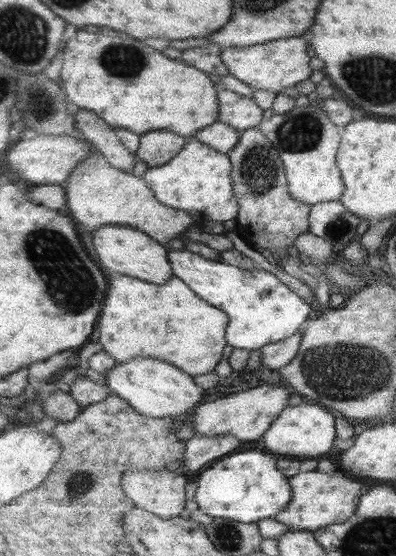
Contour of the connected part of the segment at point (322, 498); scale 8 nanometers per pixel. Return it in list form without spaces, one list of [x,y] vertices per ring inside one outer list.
[[[336,469],[332,475],[316,471],[306,471],[289,478],[294,499],[288,504],[286,510],[276,514],[273,519],[287,525],[291,531],[320,530],[335,523],[344,523],[355,514],[360,500],[364,496],[366,485],[356,479],[355,475],[344,473]]]

